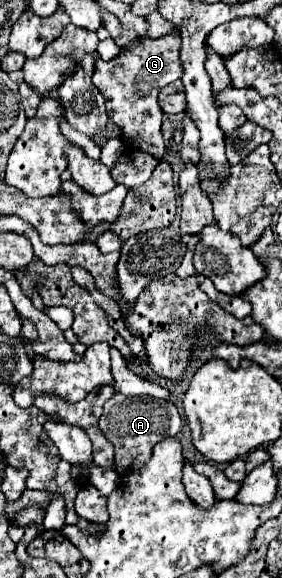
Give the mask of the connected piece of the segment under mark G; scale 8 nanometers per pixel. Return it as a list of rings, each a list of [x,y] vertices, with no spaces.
[[[178,27],[172,29],[170,35],[160,39],[142,39],[134,49],[122,51],[122,55],[114,61],[102,61],[98,57],[96,71],[94,71],[94,85],[102,93],[106,101],[108,117],[120,127],[124,145],[130,151],[146,151],[154,157],[164,155],[164,141],[160,133],[162,123],[162,109],[158,105],[158,93],[168,83],[182,77],[182,63],[180,63],[180,31]]]

